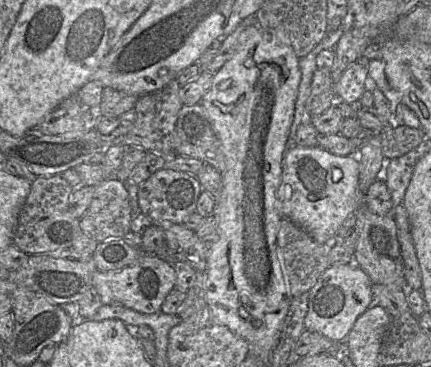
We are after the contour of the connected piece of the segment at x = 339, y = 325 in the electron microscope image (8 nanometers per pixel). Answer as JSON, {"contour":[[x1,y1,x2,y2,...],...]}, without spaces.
{"contour":[[330,265,309,291,305,330,320,333,335,342,344,342,357,318,372,301,372,285,368,275,359,267]]}

